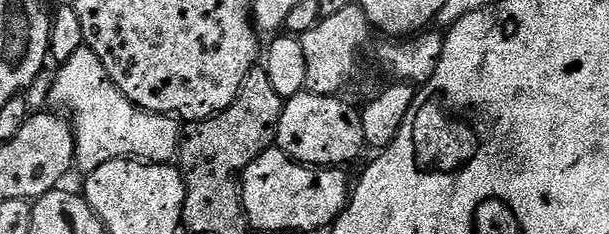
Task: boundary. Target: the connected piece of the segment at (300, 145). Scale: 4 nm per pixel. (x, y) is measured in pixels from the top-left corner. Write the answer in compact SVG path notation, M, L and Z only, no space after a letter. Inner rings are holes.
M303 93L285 100L278 126L277 146L290 158L311 169L341 168L366 147L359 108L349 107L342 97Z

